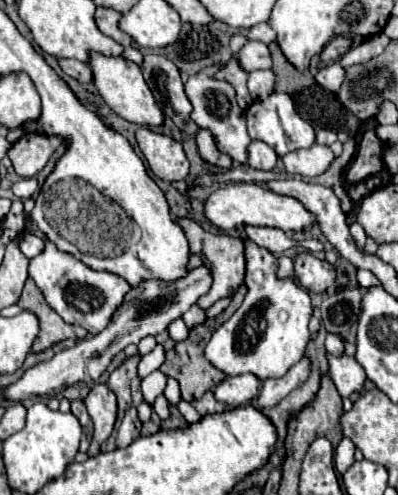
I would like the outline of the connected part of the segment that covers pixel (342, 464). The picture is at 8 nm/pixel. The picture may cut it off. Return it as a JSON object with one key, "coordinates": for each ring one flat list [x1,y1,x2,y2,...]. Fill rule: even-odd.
{"coordinates":[[343,438,335,450,335,468,339,474,343,474,355,460,353,460,355,444,349,438]]}

